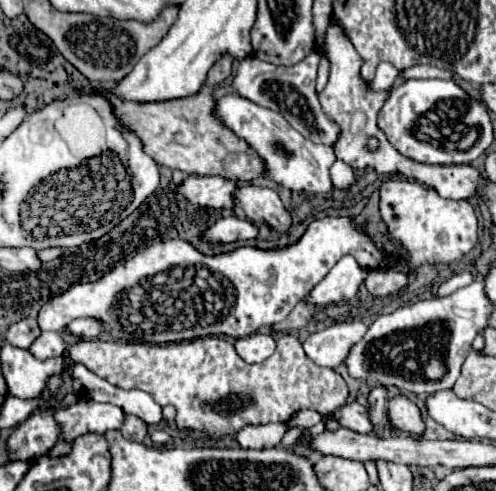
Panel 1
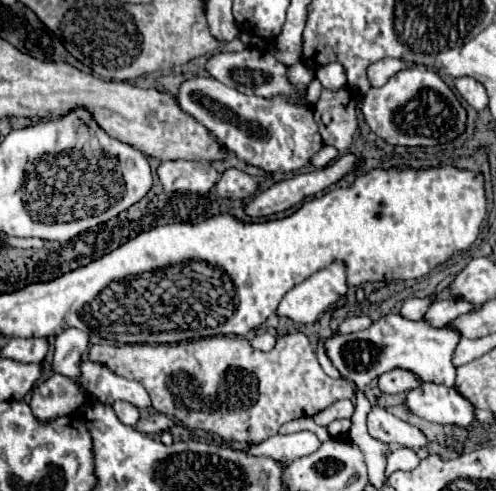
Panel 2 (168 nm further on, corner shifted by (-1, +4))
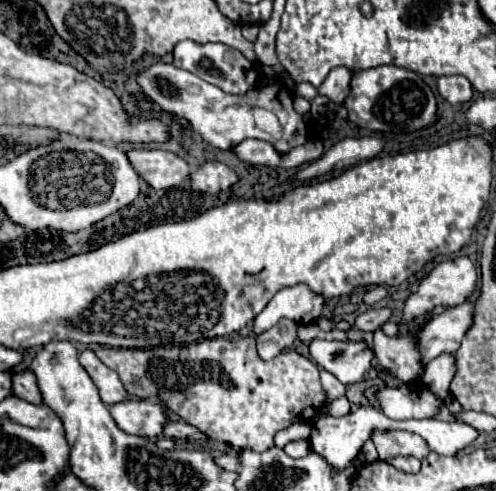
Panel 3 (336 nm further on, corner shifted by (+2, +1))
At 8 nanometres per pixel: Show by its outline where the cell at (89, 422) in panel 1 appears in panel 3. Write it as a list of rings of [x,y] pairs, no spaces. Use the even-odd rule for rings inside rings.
[[[127,398],[119,404],[113,404],[113,420],[127,434],[157,438],[163,434],[163,428],[169,422],[169,408],[161,404],[159,398]]]

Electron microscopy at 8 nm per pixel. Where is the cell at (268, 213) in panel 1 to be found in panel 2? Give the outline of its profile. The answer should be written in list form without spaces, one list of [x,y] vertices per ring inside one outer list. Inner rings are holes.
[[[228,169],[220,177],[220,181],[216,185],[216,193],[226,199],[240,199],[242,201],[242,199],[248,199],[258,193],[258,181],[244,171]]]

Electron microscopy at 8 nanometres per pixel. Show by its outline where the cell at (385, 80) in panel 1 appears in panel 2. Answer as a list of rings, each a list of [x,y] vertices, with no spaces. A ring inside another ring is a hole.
[[[338,63],[322,65],[316,73],[316,79],[320,79],[326,89],[338,89],[338,87],[344,87],[348,83],[346,69],[342,69],[342,65],[338,65]]]

